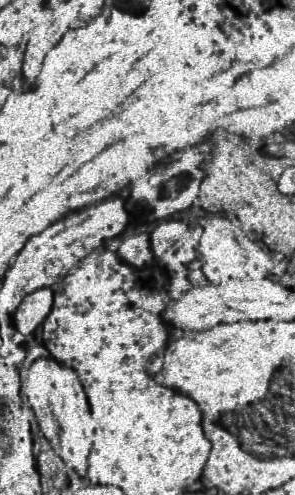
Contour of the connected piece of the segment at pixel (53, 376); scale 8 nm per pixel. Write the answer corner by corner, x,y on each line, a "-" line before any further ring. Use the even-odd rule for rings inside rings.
51,358
35,360
27,368
27,376
29,376
27,400
37,416
41,432
51,442
59,458
79,476
85,476
87,456
93,442
93,426
91,426
91,408
87,404
87,394
83,392
83,384
79,384
79,376
75,376
71,368
63,368
63,364
55,364
55,360

